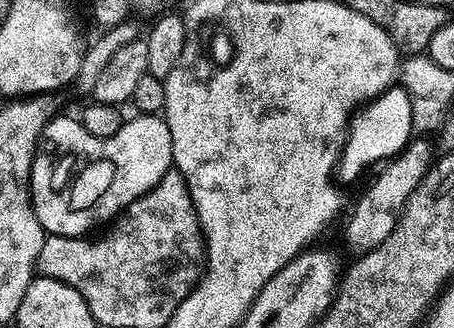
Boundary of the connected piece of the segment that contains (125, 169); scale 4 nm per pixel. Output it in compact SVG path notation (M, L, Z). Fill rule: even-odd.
M58 114L44 128L44 135L38 144L38 151L34 162L32 163L32 205L38 214L38 222L42 222L45 233L49 236L83 236L87 237L91 228L96 228L99 224L107 225L113 218L119 217L128 205L132 204L142 194L151 190L159 180L166 175L173 167L172 163L172 139L170 138L170 126L164 121L163 115L160 114L136 114L136 117L125 119L124 124L112 137L94 137L85 130L81 121L74 115L64 116Z

